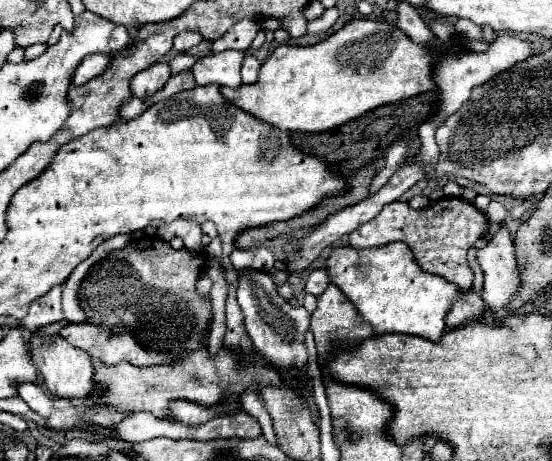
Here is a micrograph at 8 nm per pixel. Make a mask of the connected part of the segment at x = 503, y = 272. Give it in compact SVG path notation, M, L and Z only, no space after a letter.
M503 228L499 230L485 248L477 250L477 262L485 274L483 286L483 300L491 312L497 312L497 320L501 318L499 312L507 312L509 300L517 294L519 288L519 272L517 262L513 256L513 240L509 232Z

